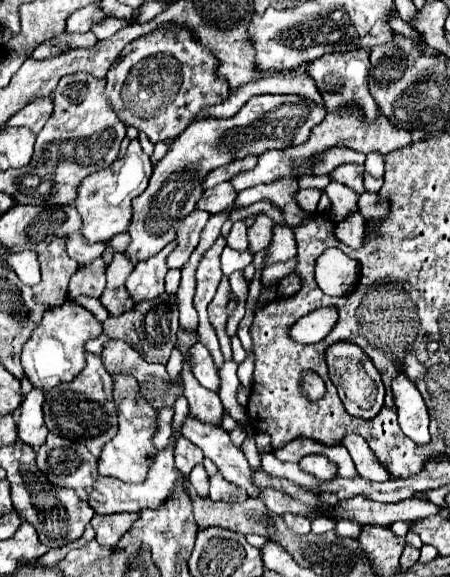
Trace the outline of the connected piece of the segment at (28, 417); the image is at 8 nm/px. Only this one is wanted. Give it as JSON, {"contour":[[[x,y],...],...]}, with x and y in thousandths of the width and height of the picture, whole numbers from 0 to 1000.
{"contour":[[[67,676],[44,704],[44,721],[36,731],[40,763],[71,776],[89,776],[107,756],[107,742],[98,738],[98,721],[93,721],[93,697],[98,683]]]}

